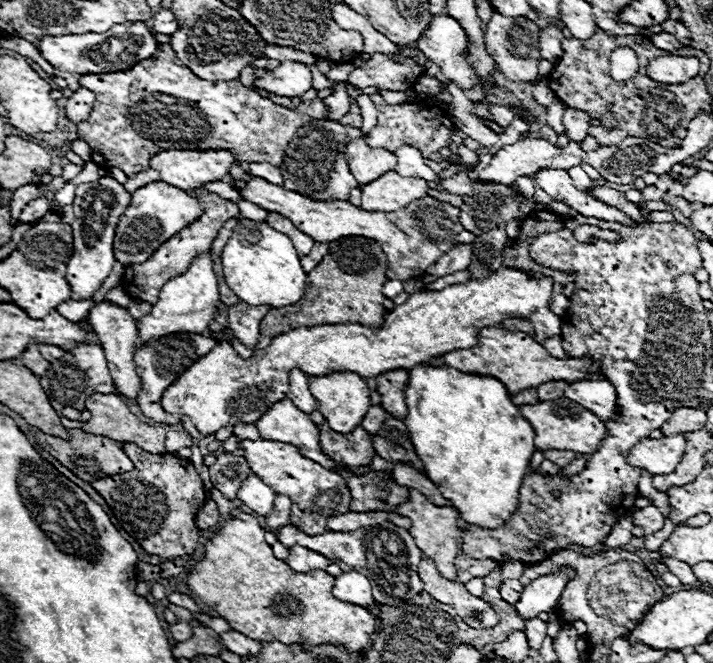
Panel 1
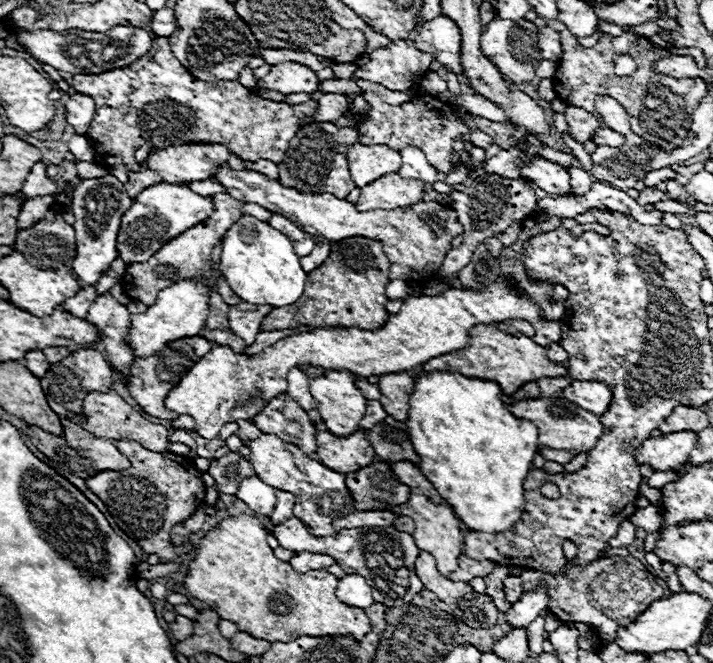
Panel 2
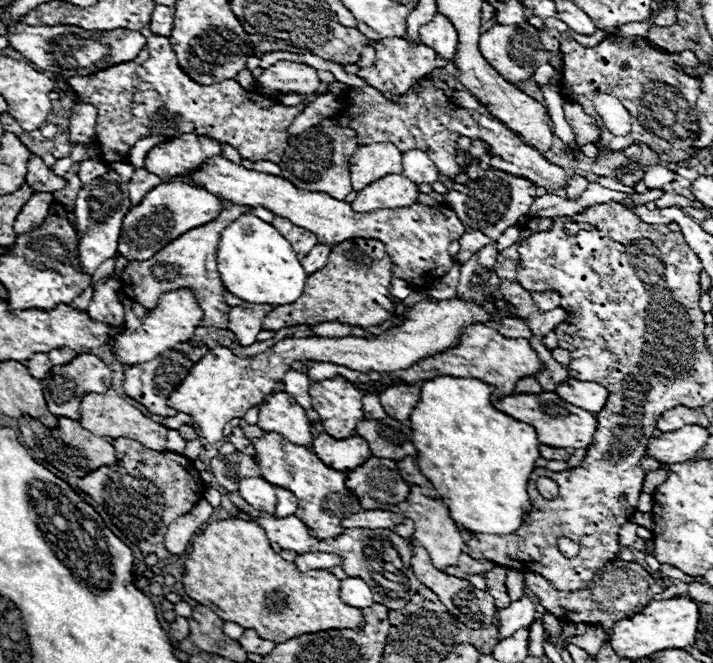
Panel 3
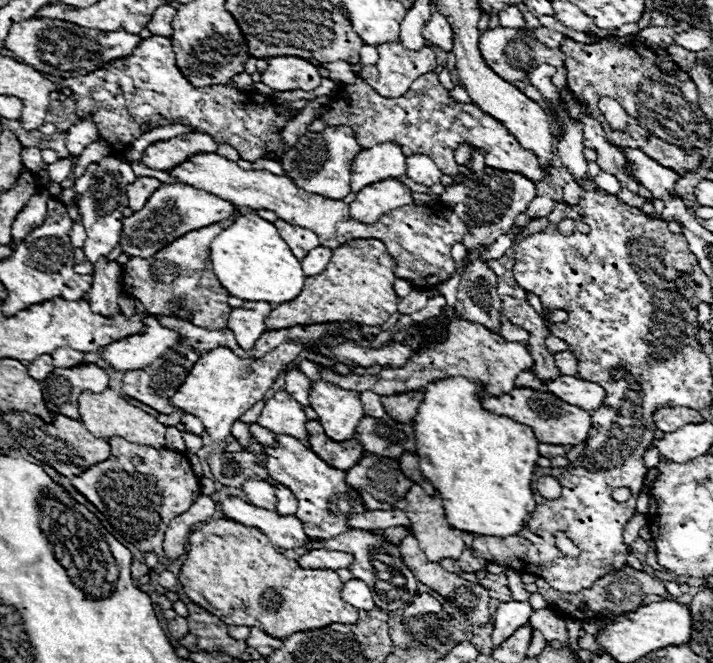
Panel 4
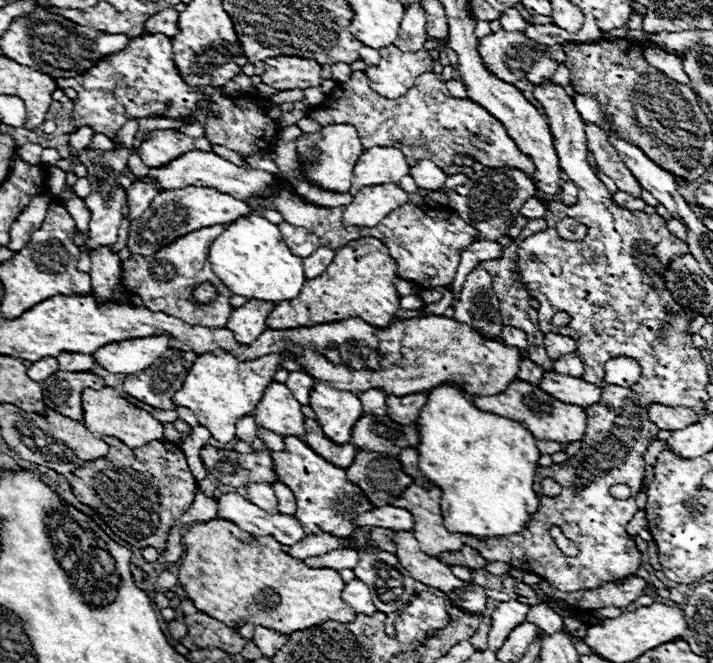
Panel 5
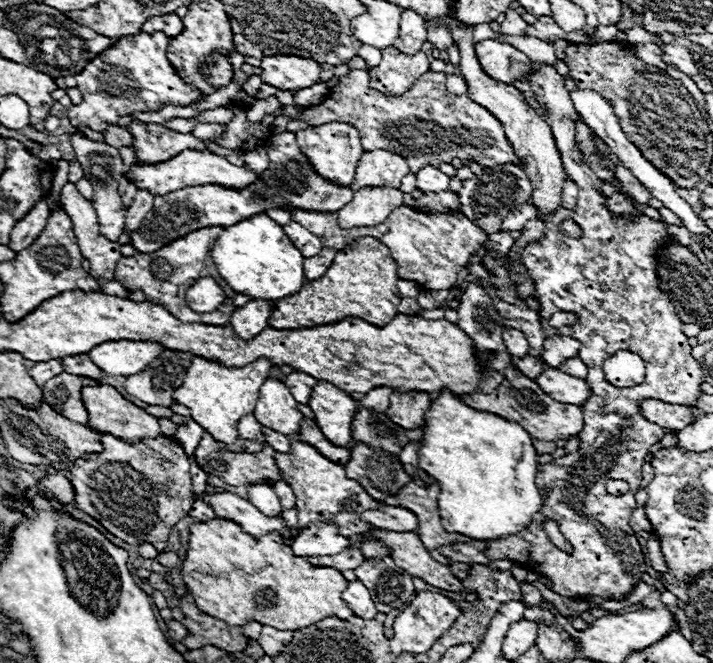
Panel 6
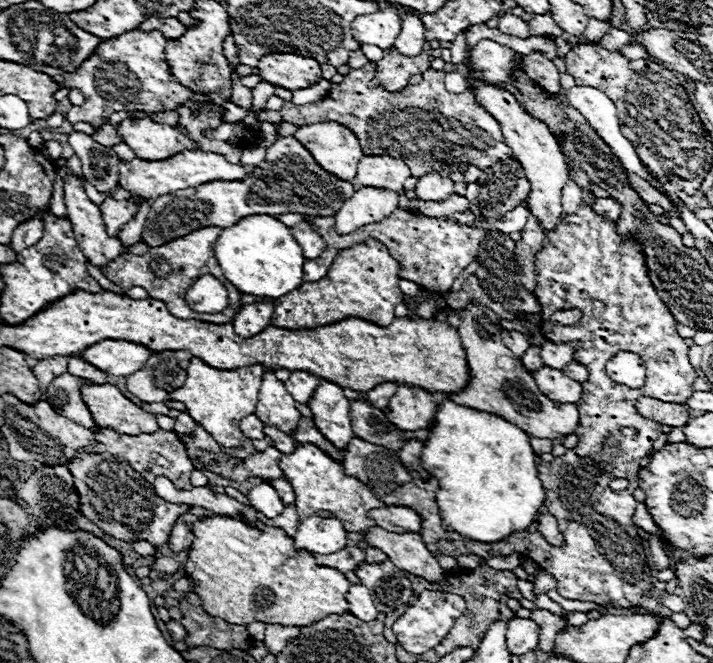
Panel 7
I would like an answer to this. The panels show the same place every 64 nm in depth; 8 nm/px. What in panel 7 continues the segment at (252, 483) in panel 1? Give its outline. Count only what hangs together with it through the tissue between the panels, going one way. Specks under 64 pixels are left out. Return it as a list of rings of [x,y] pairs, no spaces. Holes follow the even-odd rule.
[[[262,482],[262,484],[254,486],[254,488],[250,488],[248,500],[266,518],[276,518],[284,510],[284,504],[282,504],[280,496],[276,494],[276,490],[268,482]]]

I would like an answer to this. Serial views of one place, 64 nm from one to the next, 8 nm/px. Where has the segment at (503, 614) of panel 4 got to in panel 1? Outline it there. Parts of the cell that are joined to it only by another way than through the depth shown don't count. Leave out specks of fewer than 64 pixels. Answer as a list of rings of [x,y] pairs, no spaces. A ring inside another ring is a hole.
[[[560,566],[556,572],[540,576],[532,580],[528,586],[524,586],[520,600],[514,604],[518,614],[528,620],[538,616],[540,612],[552,614],[556,610],[556,602],[566,586],[568,580],[572,580],[576,572],[570,566]]]

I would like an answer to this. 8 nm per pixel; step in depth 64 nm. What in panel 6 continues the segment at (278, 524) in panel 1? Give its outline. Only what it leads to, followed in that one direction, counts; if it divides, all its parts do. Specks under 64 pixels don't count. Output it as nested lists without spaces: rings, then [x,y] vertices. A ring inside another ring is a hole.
[[[278,480],[278,482],[274,482],[272,486],[274,486],[274,490],[276,490],[276,494],[278,494],[280,502],[282,502],[282,510],[290,510],[290,508],[296,506],[294,492],[292,492],[292,488],[290,488],[284,480]]]

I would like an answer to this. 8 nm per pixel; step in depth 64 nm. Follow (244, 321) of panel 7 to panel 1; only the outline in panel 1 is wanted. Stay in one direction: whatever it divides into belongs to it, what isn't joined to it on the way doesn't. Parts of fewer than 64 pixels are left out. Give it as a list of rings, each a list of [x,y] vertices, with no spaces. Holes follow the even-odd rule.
[[[244,302],[228,308],[228,328],[246,348],[254,348],[258,344],[258,326],[268,310],[270,306],[248,306]]]

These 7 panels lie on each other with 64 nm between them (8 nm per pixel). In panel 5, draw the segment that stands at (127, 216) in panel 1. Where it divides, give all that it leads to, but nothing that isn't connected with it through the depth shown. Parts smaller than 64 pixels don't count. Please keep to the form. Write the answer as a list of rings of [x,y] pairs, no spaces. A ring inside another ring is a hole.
[[[186,186],[186,190],[160,190],[146,214],[142,214],[138,220],[130,222],[128,228],[128,240],[126,248],[130,254],[140,254],[140,256],[152,256],[160,248],[168,246],[170,242],[182,238],[188,232],[214,226],[214,224],[232,224],[240,216],[246,216],[252,212],[252,206],[246,202],[238,202],[236,198],[228,194],[218,194],[216,190],[208,188],[196,188],[196,186]]]

